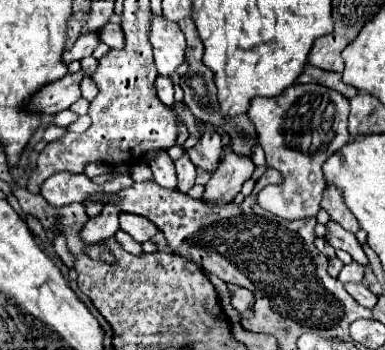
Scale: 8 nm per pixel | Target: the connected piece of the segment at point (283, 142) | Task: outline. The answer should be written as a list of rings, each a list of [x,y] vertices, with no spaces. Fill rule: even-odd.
[[[294,83],[276,97],[254,97],[250,101],[248,117],[266,153],[266,165],[284,175],[282,185],[268,185],[258,193],[256,201],[262,209],[284,219],[314,217],[320,211],[326,191],[322,163],[350,141],[348,113],[348,99],[318,83]]]

